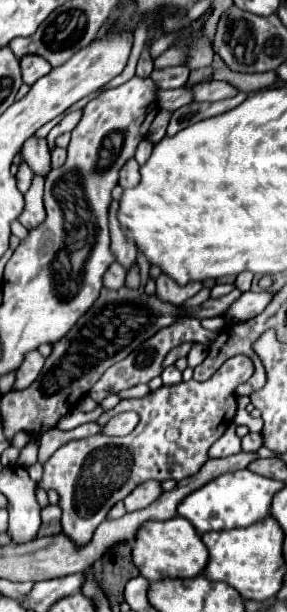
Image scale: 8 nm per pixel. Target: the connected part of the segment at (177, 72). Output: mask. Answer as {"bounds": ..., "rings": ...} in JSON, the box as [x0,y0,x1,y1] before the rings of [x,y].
{"bounds":[151,67,189,89],"rings":[[[165,67],[165,69],[153,69],[151,79],[157,83],[159,89],[177,89],[183,87],[189,79],[187,67]]]}

